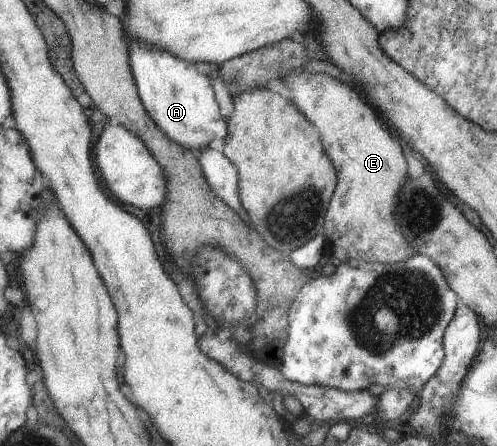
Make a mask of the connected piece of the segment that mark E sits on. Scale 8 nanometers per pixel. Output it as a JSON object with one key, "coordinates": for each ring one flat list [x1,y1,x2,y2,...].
{"coordinates":[[303,69,289,72,282,79,286,80,286,86,290,89,292,97,296,97,296,103,300,109,322,129,322,141,326,145,326,151,330,153,334,165,337,166,337,188,332,198,327,220,325,221,325,233,328,244,334,247,333,260,345,262,348,260,362,260,364,262,378,262,391,264,403,262,412,257,417,251,413,245,406,241,396,219,396,209,400,200,400,187,406,181,406,161,402,157,402,149,398,141,392,137,392,133,386,129,382,119,374,113,374,107,362,101,362,97,352,89,337,81,328,74,314,75]]}

